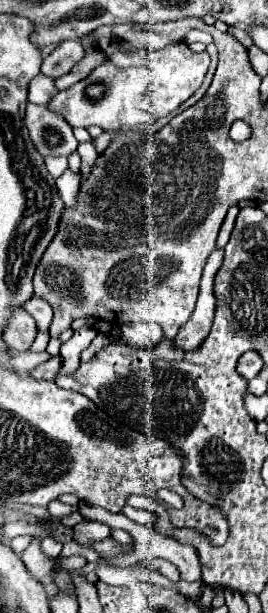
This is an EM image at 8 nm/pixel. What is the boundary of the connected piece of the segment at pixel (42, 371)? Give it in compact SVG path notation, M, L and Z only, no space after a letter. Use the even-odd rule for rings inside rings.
M59 354L59 356L53 356L53 358L49 358L47 362L43 362L41 366L37 366L37 368L31 372L31 376L37 378L37 380L55 380L55 376L57 376L59 370L61 370L61 364L63 364L61 354Z

